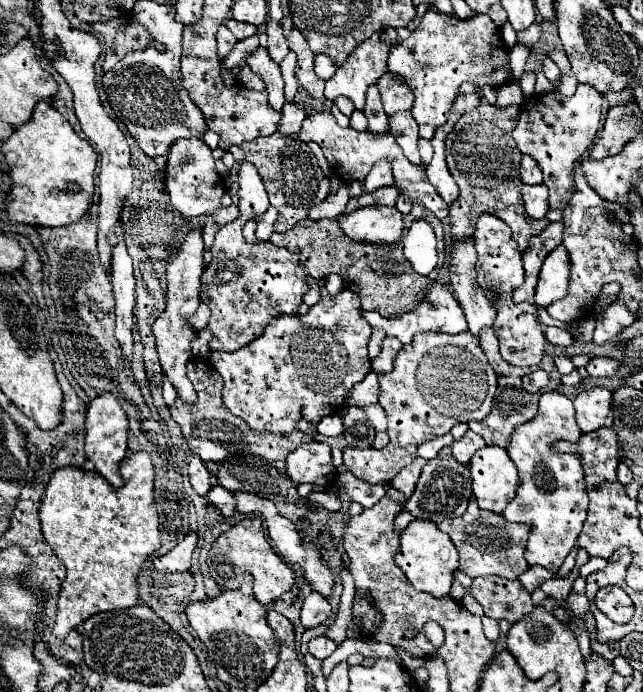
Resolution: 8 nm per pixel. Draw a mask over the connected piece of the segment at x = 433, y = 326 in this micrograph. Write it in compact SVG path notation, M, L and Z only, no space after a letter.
M434 285L432 291L426 295L426 299L420 303L418 309L410 311L410 313L404 313L400 317L392 317L392 319L384 319L380 315L374 315L372 319L372 311L362 311L362 315L366 317L368 323L372 323L372 327L380 327L384 329L384 333L388 337L396 337L400 339L404 345L412 343L412 337L416 333L428 333L428 331L442 331L442 333L448 333L448 335L456 335L456 333L464 333L468 331L468 321L464 319L464 311L460 311L460 305L456 303L456 299L452 297L452 293L442 287L442 285Z

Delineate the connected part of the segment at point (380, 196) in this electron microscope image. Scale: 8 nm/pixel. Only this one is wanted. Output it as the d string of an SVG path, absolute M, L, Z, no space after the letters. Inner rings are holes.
M382 187L382 189L374 191L374 193L362 193L360 197L348 201L346 211L342 215L348 215L348 211L356 211L356 209L366 207L366 205L394 205L396 197L398 197L396 187Z

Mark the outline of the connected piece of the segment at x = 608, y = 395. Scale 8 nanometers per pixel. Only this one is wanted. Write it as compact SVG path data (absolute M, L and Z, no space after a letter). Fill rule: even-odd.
M594 387L582 391L574 399L576 421L582 433L590 433L600 427L612 427L612 389Z

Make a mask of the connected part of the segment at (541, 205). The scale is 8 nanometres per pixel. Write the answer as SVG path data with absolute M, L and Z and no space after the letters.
M522 185L522 201L526 213L534 219L542 219L548 213L548 189L542 185Z

